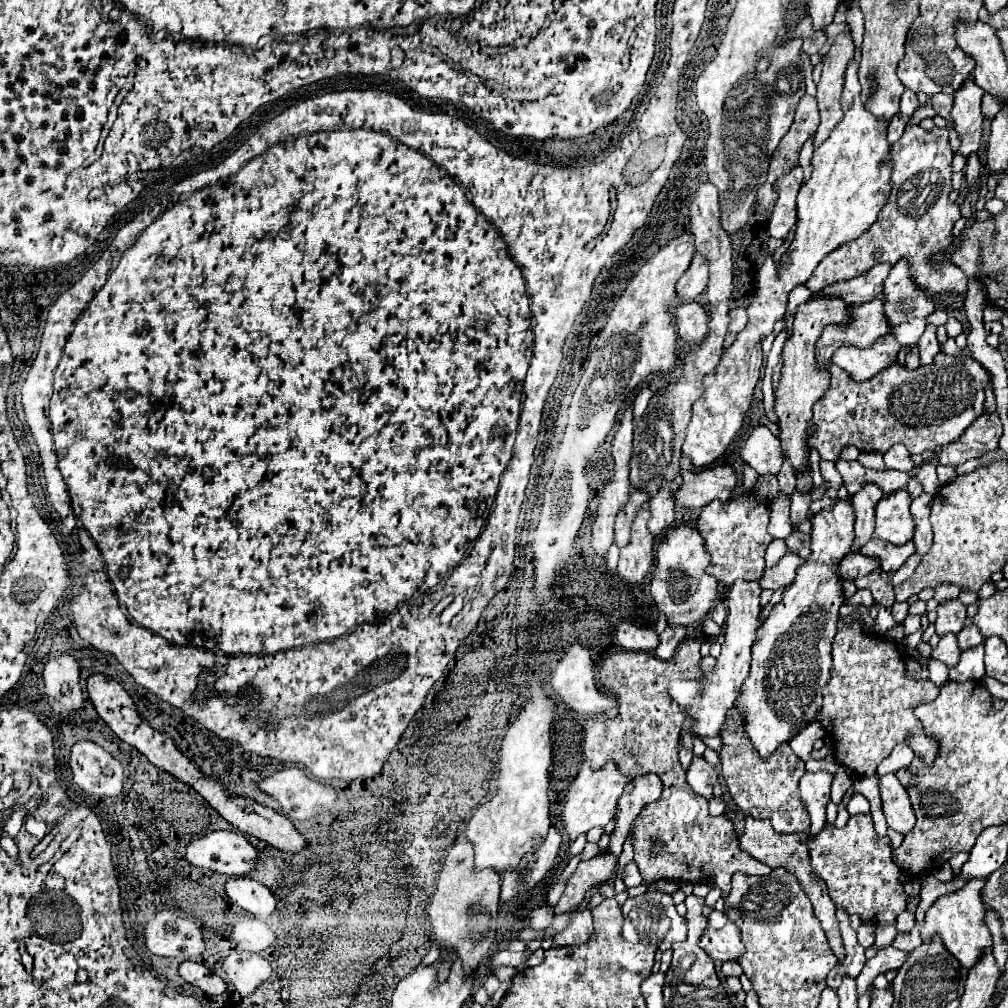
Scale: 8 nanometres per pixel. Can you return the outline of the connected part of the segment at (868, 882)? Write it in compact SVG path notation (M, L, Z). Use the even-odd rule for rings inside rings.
M850 816L844 828L826 824L824 832L820 832L816 840L810 840L808 848L812 868L826 882L836 906L842 906L850 914L858 914L866 924L894 924L896 916L906 910L906 894L898 880L900 868L890 856L890 838L876 836L870 816Z

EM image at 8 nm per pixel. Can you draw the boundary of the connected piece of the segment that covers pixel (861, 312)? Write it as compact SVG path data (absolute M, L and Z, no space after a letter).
M884 296L870 300L868 304L854 306L852 322L844 328L828 326L816 342L816 360L820 366L830 362L830 356L840 346L856 346L870 348L876 340L892 332L892 324L884 312Z

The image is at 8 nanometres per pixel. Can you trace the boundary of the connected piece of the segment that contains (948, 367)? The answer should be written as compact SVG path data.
M940 352L936 360L924 368L916 368L908 372L904 366L894 362L890 368L884 368L876 376L864 382L854 382L842 368L836 364L828 366L832 384L826 394L814 404L814 434L810 438L810 446L820 452L824 460L838 460L838 452L842 446L852 444L862 452L886 452L892 444L902 442L912 454L922 454L924 450L938 452L940 448L956 442L966 428L984 414L984 386L990 384L988 370L978 360L960 360L954 356L946 356Z

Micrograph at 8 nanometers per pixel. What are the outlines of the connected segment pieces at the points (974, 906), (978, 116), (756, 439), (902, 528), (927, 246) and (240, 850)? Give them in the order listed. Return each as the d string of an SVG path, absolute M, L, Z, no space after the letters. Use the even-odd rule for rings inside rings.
M972 880L962 890L938 898L930 906L930 910L926 912L924 926L922 926L922 940L930 940L934 936L934 932L940 934L948 952L954 958L958 958L958 962L964 968L972 968L982 958L982 954L992 948L992 936L990 936L990 930L984 922L986 908L980 900L980 888L982 886L984 886L984 880Z
M968 80L954 98L954 106L950 110L950 120L954 124L954 130L958 132L960 146L958 154L968 156L970 152L976 152L980 146L982 136L982 112L980 112L980 100L984 90L978 88L972 80Z
M766 426L754 428L746 444L742 446L740 456L758 474L778 474L782 460L784 460L778 438Z
M896 490L876 504L874 538L906 544L914 536L914 516L910 512L912 496L908 490Z
M906 126L904 136L890 148L890 164L892 164L892 192L882 206L876 222L868 228L860 238L846 242L832 250L820 260L814 274L806 282L812 292L820 292L826 286L850 280L854 274L866 272L872 264L888 262L896 264L900 258L908 258L912 264L910 276L924 288L934 294L946 292L966 292L966 274L954 262L938 262L932 264L932 256L946 254L952 248L952 228L960 214L960 206L948 200L952 190L950 184L950 162L952 162L952 146L948 140L948 126L932 130L924 130L922 126Z
M222 830L192 840L188 844L186 858L194 866L208 868L230 878L242 878L252 872L252 862L258 862L260 852L244 834Z

